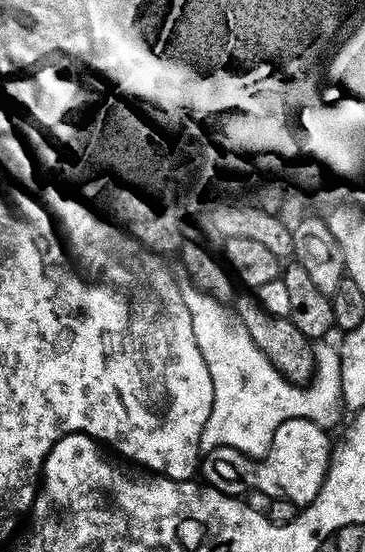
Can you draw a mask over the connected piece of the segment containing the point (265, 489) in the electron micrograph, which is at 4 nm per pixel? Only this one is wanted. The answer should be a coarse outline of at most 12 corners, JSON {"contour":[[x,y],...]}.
{"contour":[[327,427],[276,428],[253,463],[255,488],[294,508],[316,500],[330,467]]}

